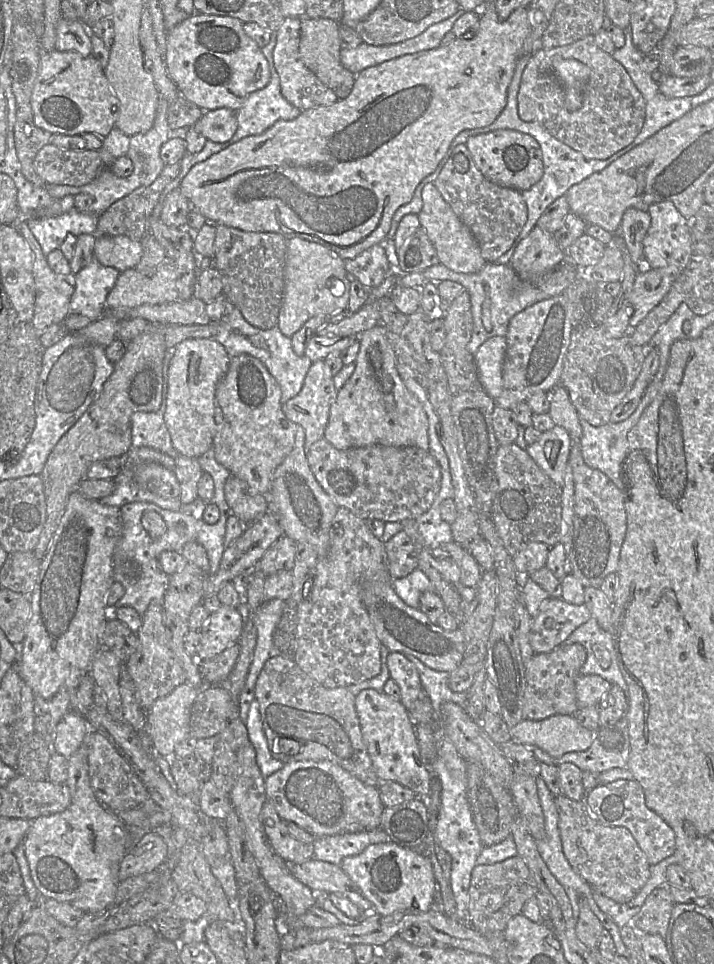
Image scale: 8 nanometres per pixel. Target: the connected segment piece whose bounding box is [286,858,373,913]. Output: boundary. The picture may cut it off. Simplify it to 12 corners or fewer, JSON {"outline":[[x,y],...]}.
{"outline":[[286,863],[312,891],[341,894],[364,913],[372,904],[339,865]]}

